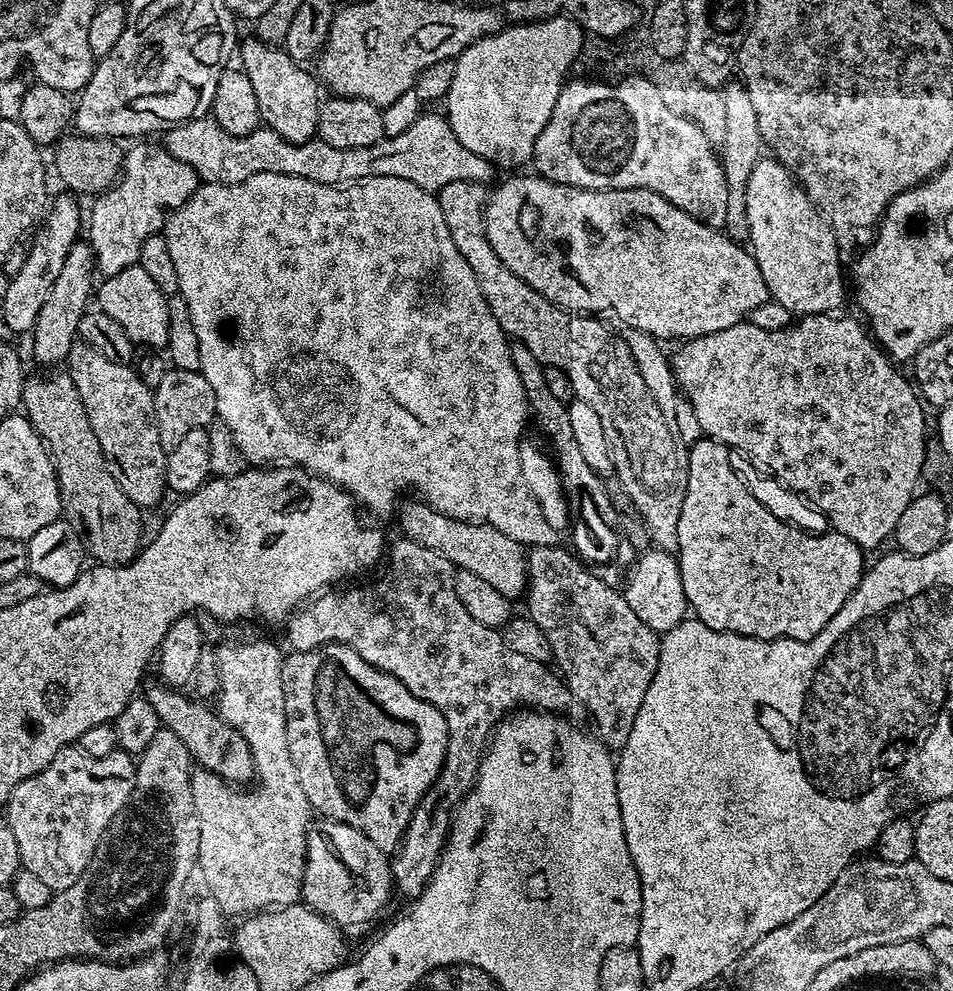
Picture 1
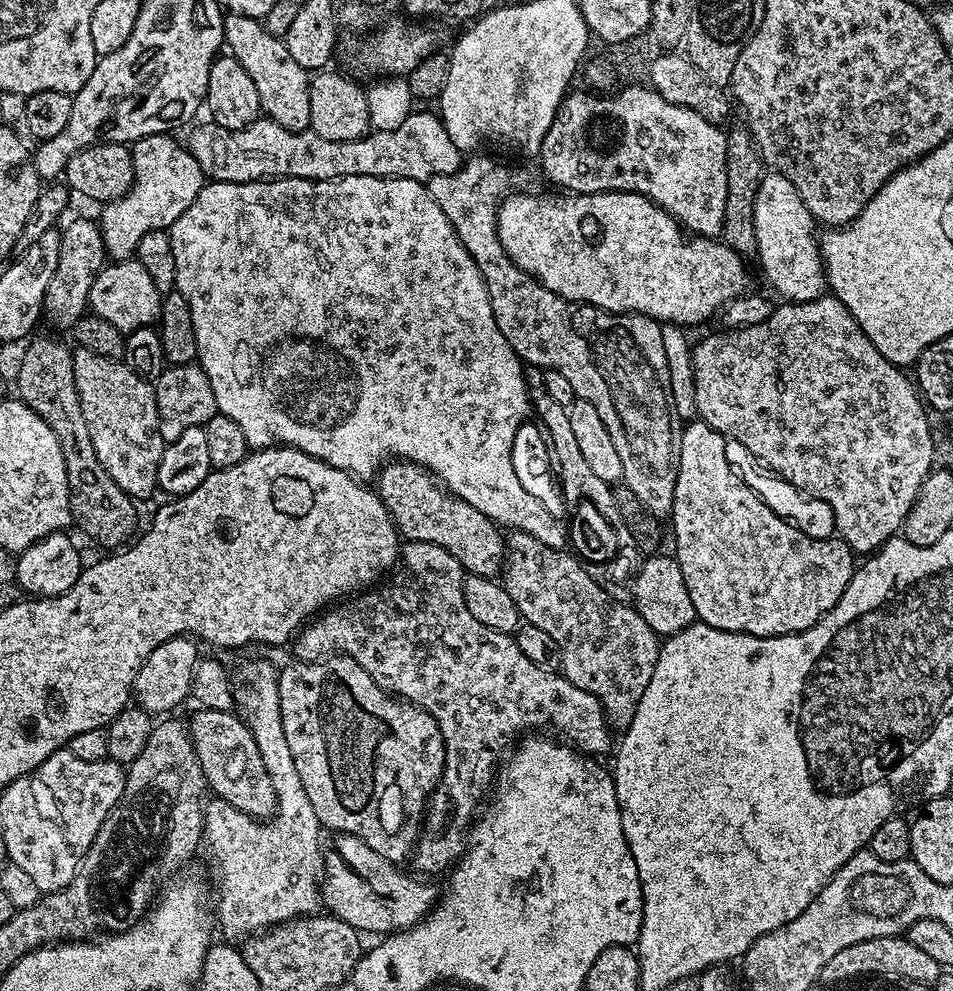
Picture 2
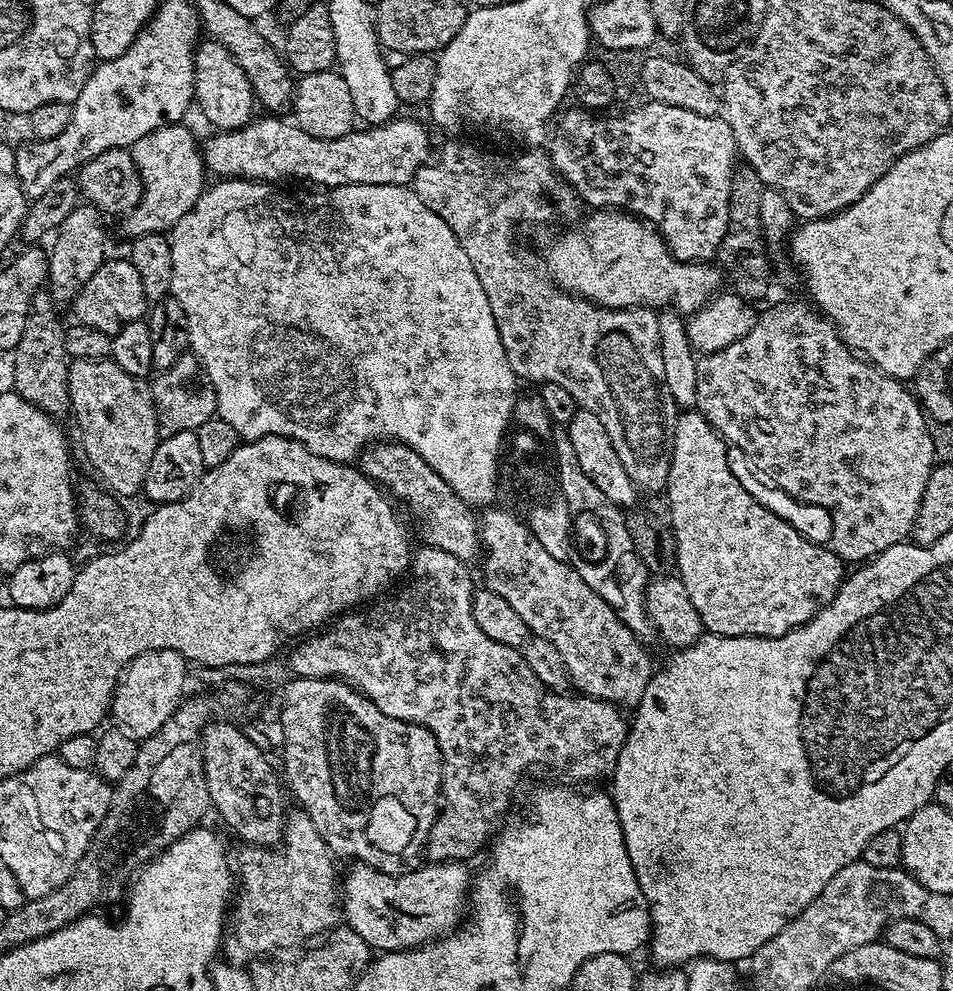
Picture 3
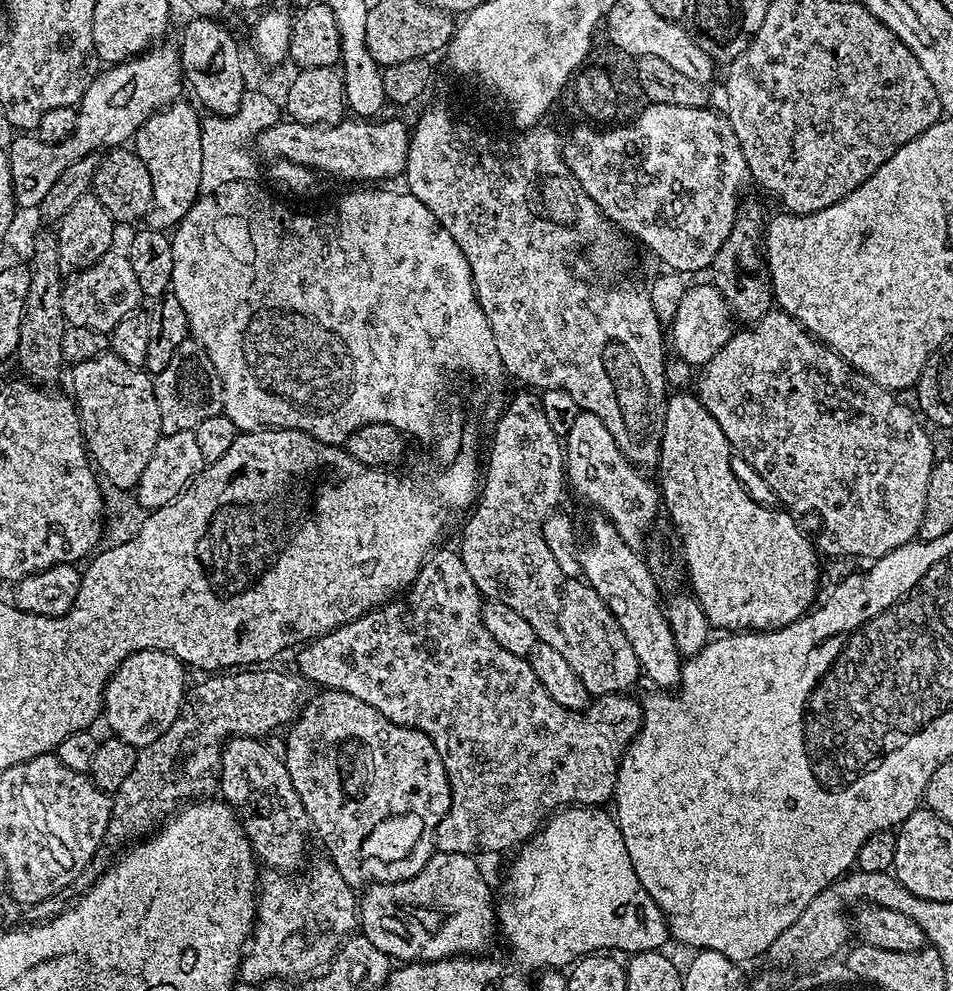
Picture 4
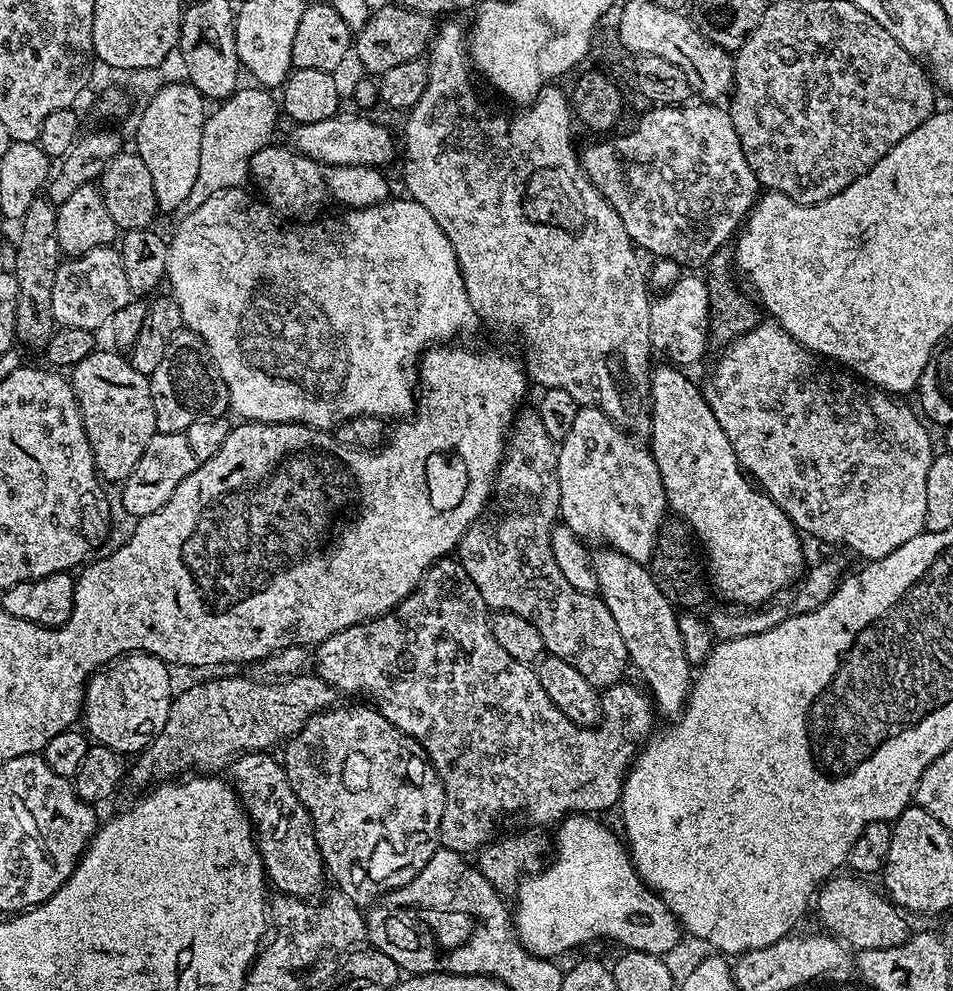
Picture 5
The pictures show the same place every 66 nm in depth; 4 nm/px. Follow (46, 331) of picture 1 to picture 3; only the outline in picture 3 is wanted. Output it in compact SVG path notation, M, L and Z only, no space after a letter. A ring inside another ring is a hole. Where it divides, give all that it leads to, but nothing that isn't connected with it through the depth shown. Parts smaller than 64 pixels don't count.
M81 202L69 207L64 221L51 237L52 248L48 252L48 278L46 288L51 292L57 305L68 306L75 300L80 288L103 266L106 253L104 247L108 244L108 232L104 229L105 217L100 209L92 207L87 202Z

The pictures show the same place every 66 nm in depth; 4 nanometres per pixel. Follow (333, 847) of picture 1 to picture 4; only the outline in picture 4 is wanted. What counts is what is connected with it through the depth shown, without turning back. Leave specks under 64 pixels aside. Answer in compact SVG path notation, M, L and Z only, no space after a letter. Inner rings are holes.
M436 852L414 878L393 884L370 884L358 900L358 928L378 950L396 962L450 960L453 956L484 954L498 936L494 892L488 889L475 859L457 852Z

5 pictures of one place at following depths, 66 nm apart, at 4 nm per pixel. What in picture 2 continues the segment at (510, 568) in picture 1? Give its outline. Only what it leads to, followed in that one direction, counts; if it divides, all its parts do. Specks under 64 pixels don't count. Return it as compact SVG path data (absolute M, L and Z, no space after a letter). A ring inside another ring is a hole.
M395 459L378 473L378 495L386 506L397 533L405 541L417 540L442 546L460 563L465 573L495 577L506 563L506 536L482 510L474 510L470 502L453 496L441 486L428 469L412 460Z

